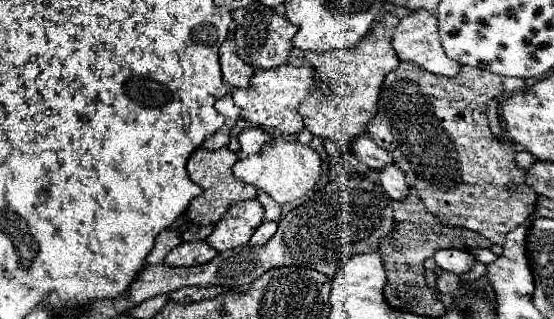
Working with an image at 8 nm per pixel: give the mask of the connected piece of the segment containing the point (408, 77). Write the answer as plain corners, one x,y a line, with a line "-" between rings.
400,62
382,84
378,114
368,124
368,136
382,148
388,148
398,168
404,172
410,188
414,188
428,212
432,212
440,222
474,230
488,238
492,244
502,246
510,230
520,226
532,212
536,204
536,192
524,182
526,170
516,164
514,142
498,140
486,120
486,106
492,98
502,94
500,76
494,72
462,66
462,70
448,78
432,74
412,62

